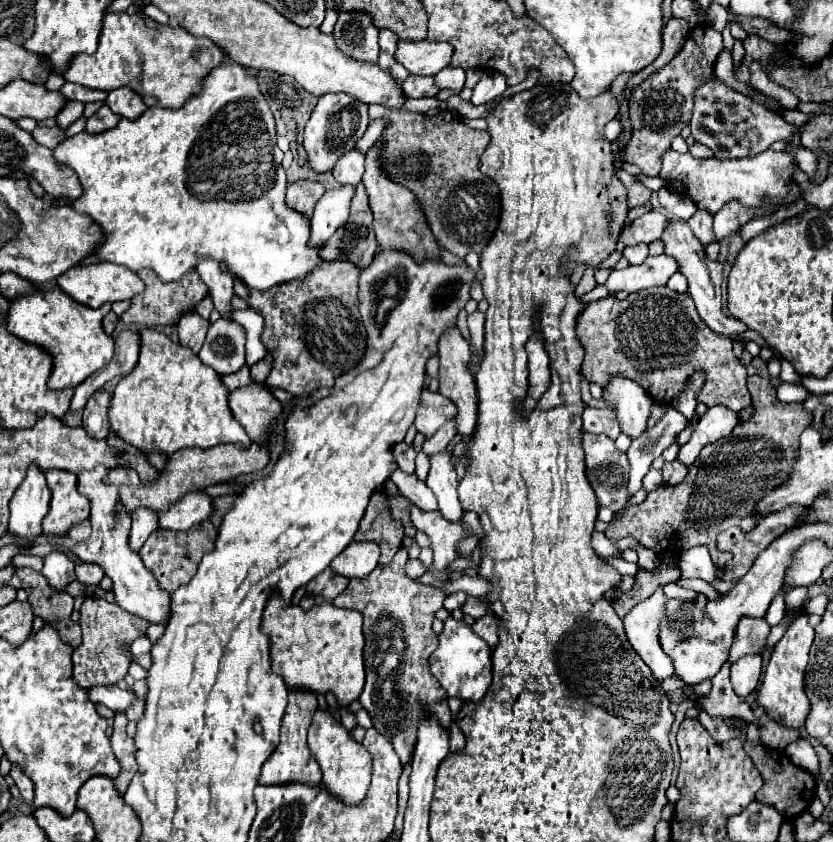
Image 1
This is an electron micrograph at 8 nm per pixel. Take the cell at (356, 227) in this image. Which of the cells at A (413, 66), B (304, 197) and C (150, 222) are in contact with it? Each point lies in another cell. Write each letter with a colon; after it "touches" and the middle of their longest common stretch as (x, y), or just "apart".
A: apart
B: apart
C: touches (321, 255)

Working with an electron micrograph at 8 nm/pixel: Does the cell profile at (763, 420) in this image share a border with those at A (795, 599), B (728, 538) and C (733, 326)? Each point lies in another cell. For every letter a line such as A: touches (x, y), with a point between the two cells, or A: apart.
A: apart
B: touches (725, 530)
C: apart

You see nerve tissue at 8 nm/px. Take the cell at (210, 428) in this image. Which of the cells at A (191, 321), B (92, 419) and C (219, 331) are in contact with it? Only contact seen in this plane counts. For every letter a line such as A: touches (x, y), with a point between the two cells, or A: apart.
A: touches (188, 347)
B: touches (108, 415)
C: touches (208, 365)

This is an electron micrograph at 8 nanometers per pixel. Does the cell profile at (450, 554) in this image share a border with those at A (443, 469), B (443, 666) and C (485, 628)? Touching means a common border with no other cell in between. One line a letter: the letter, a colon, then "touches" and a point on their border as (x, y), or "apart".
A: touches (446, 518)
B: apart
C: apart

